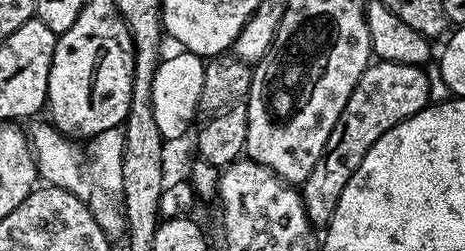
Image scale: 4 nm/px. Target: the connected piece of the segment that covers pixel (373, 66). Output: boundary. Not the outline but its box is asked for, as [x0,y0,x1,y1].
[300,62,429,228]

